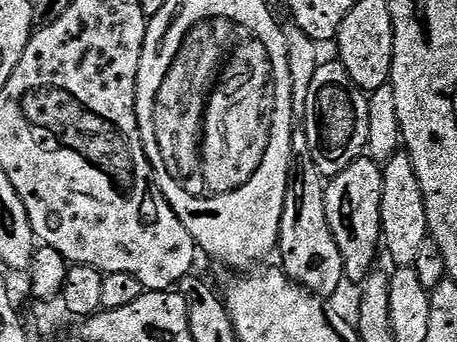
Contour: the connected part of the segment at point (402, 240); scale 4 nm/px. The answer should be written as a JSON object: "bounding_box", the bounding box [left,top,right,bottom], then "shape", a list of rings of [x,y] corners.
{"bounding_box":[381,151,429,267],"shape":[[[406,151],[393,154],[382,166],[382,171],[381,245],[385,253],[391,256],[392,266],[411,267],[415,264],[421,243],[429,240],[421,183],[417,183],[417,171],[413,171],[413,159]]]}

